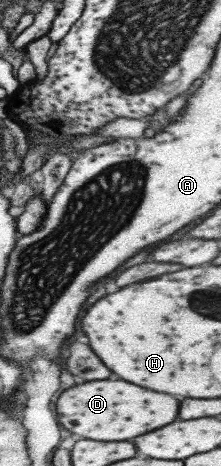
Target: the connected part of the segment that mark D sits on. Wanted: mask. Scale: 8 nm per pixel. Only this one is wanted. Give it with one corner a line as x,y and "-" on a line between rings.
87,381
83,385
69,387
55,401
57,421
71,433
93,441
125,441
147,431
159,429
177,417
177,401
169,395
141,389
137,385
117,381

